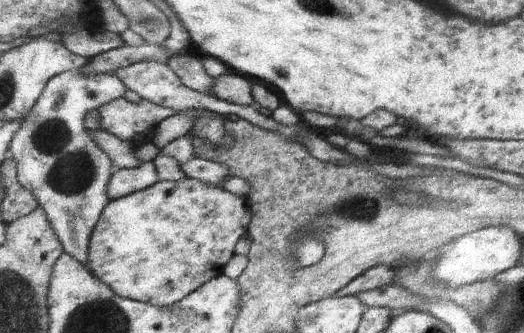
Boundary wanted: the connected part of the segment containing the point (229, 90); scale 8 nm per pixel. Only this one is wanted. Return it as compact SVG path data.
M233 71L214 78L212 96L244 107L255 105L250 80Z

